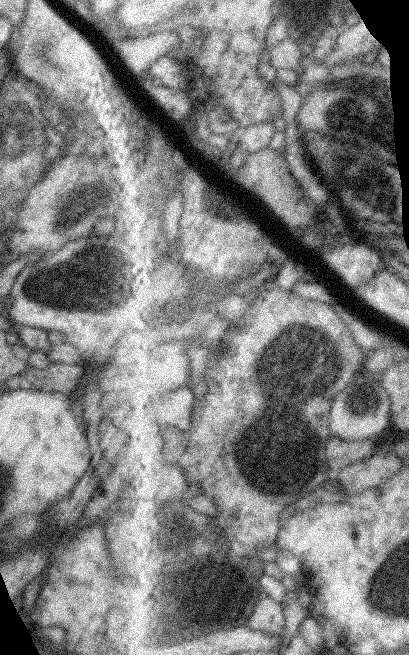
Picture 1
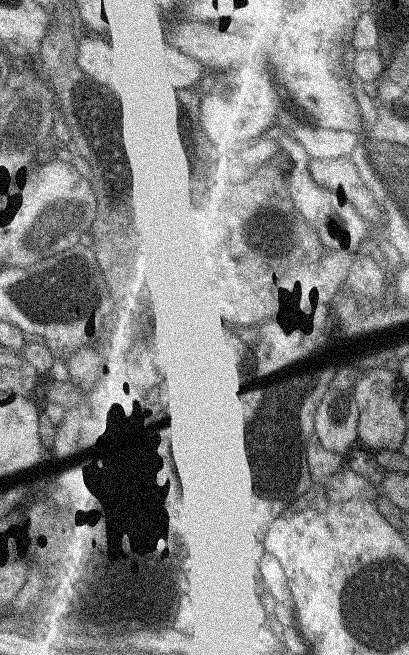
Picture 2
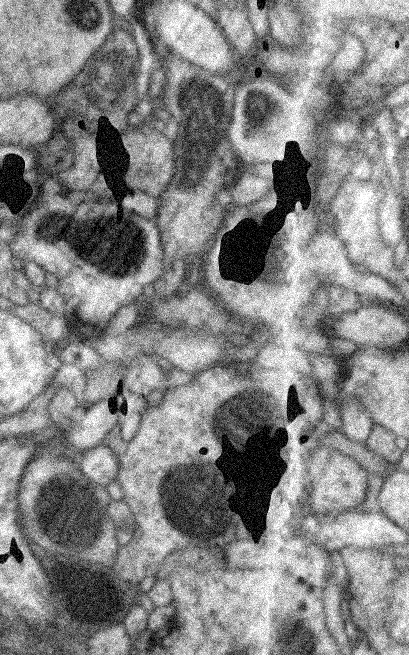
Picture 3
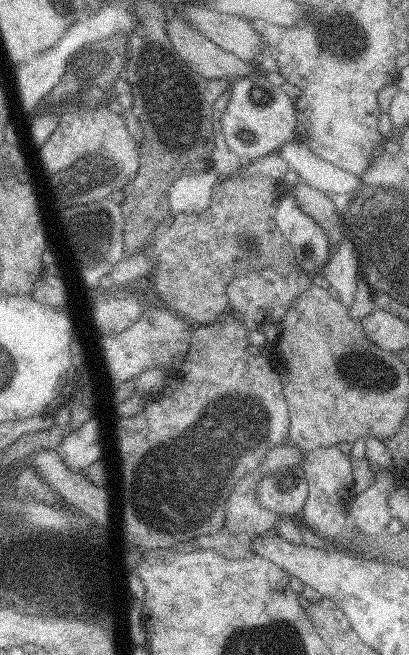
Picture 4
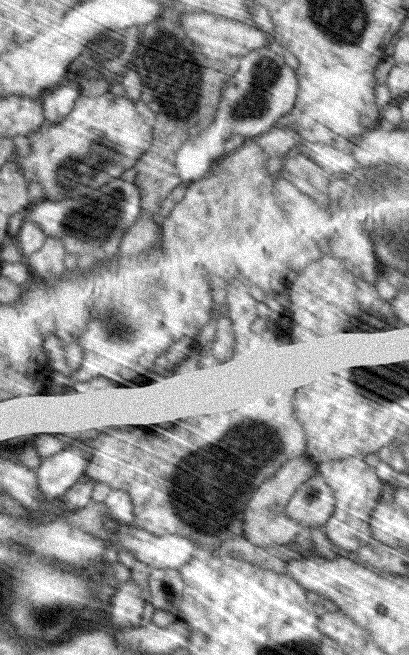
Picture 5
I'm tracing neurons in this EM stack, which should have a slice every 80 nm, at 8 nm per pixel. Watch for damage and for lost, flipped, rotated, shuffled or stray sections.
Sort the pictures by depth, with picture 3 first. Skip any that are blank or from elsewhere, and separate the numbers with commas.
3, 1, 2, 4, 5

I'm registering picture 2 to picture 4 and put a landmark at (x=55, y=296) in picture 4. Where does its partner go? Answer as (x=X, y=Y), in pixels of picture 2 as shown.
(x=10, y=386)

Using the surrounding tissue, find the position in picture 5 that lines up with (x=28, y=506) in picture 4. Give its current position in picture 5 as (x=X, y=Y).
(x=18, y=526)

